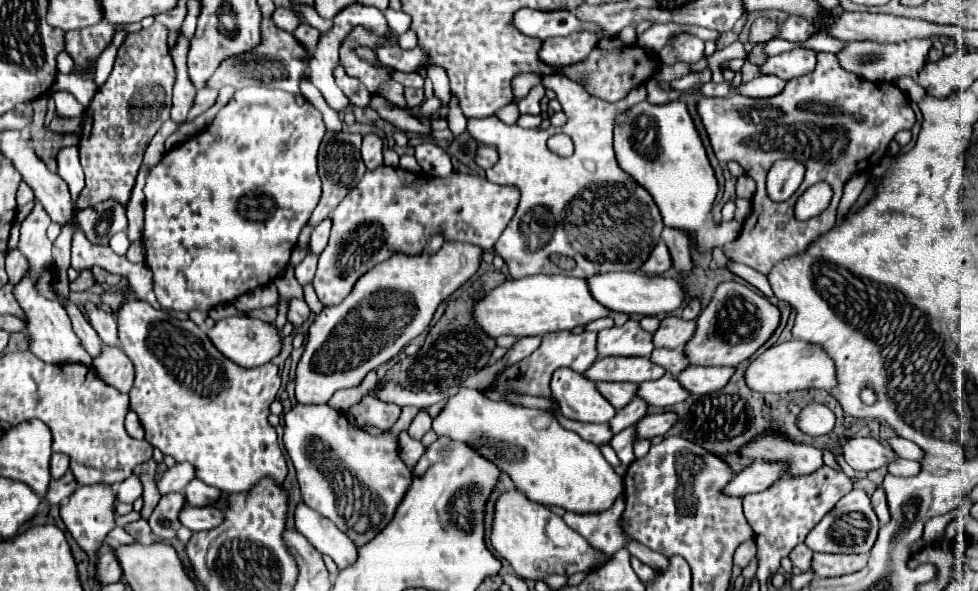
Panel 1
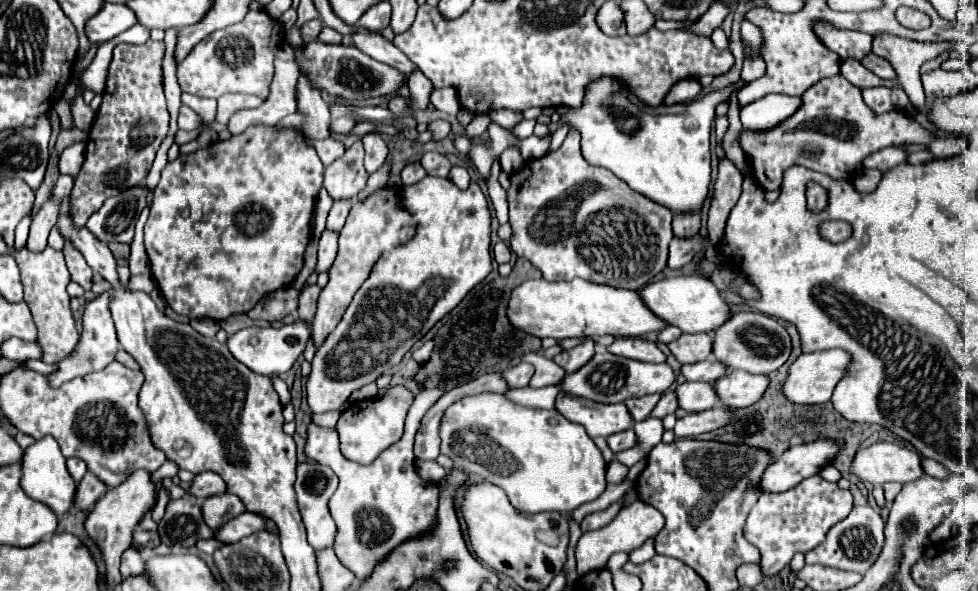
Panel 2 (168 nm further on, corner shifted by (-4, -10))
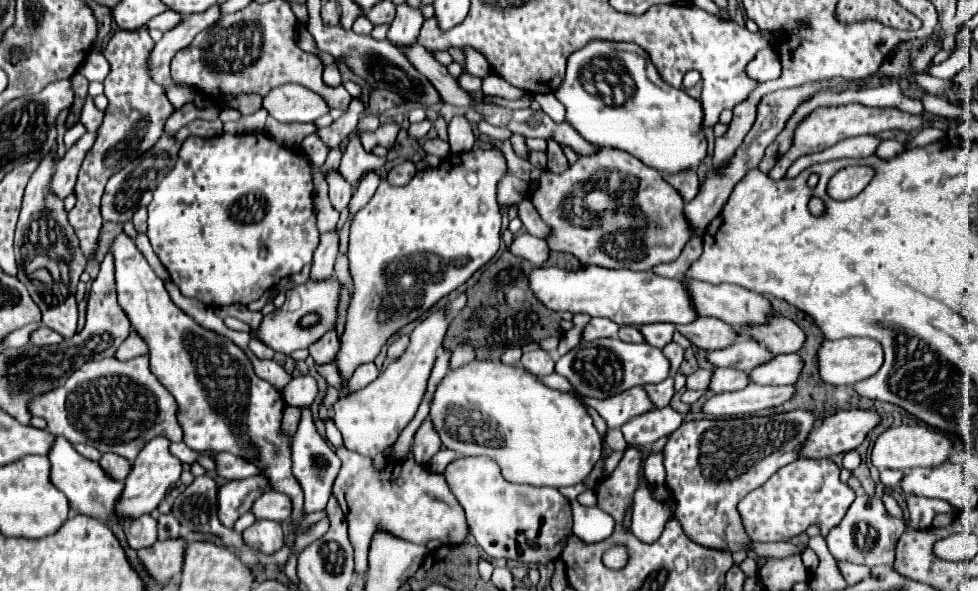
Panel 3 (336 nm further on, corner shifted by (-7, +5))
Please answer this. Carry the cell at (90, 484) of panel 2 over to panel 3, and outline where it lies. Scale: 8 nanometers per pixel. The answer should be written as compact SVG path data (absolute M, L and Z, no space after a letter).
M104 453L102 459L100 459L100 465L102 465L102 467L106 469L106 473L108 473L110 477L114 477L116 481L124 481L126 475L130 473L130 469L132 469L132 463L130 463L128 459L116 455L116 453Z

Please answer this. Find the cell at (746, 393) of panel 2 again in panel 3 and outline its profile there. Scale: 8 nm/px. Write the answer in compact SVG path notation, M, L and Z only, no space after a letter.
M796 353L778 355L776 359L756 367L750 371L752 383L758 385L790 385L798 381L800 373L804 369L804 361Z

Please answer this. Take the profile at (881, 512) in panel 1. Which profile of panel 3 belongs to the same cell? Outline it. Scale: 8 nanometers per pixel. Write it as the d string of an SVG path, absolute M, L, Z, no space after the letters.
M884 470L880 473L880 481L884 483L886 488L899 486L902 478L902 472L897 470Z

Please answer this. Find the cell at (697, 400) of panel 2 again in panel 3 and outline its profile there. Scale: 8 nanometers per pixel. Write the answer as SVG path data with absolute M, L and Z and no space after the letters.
M714 369L710 391L712 393L726 393L726 391L738 391L744 389L750 383L748 371L740 369Z

